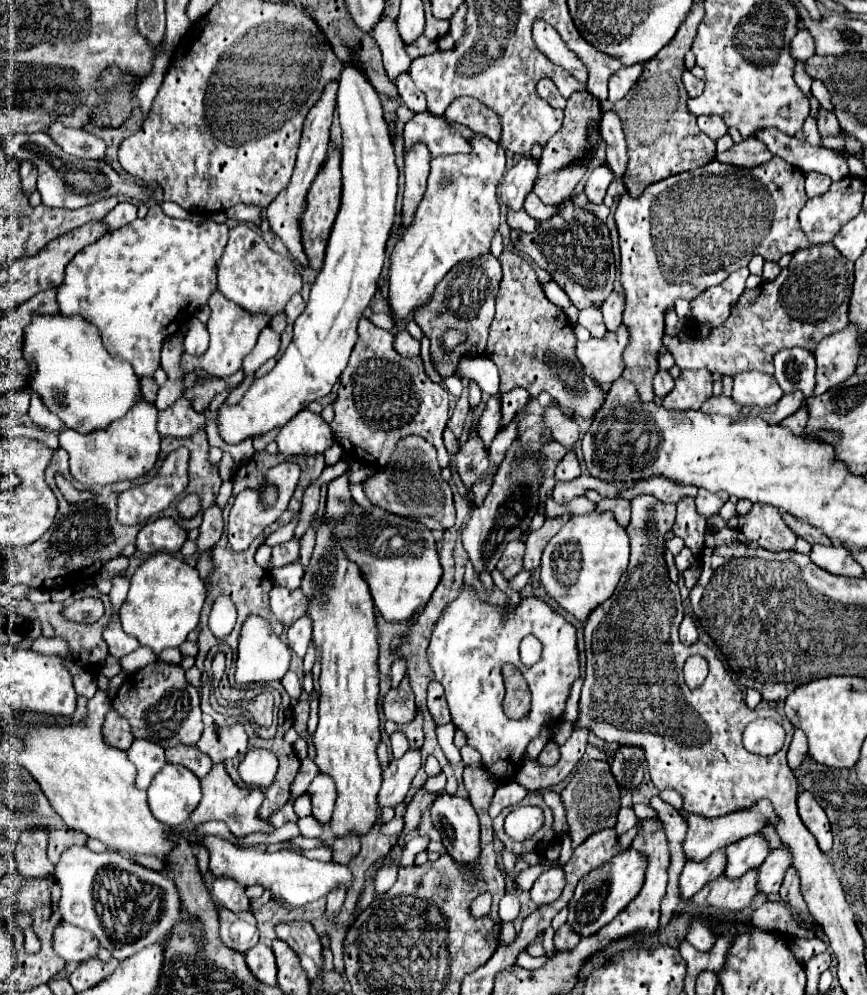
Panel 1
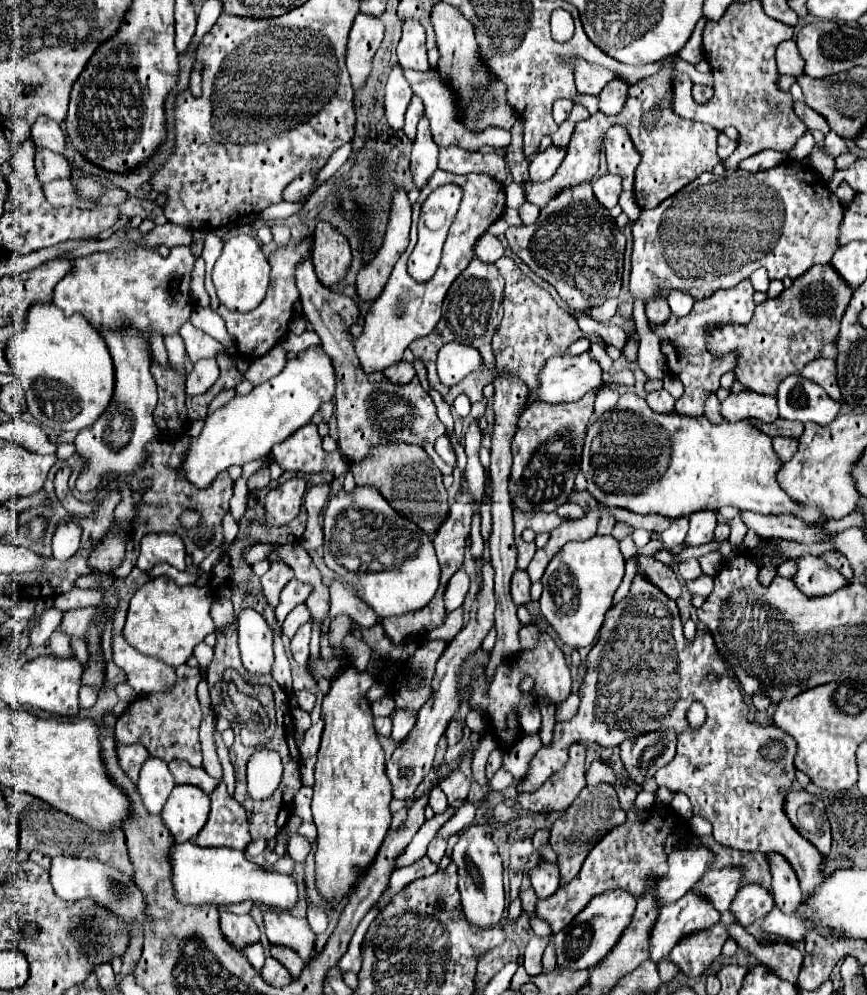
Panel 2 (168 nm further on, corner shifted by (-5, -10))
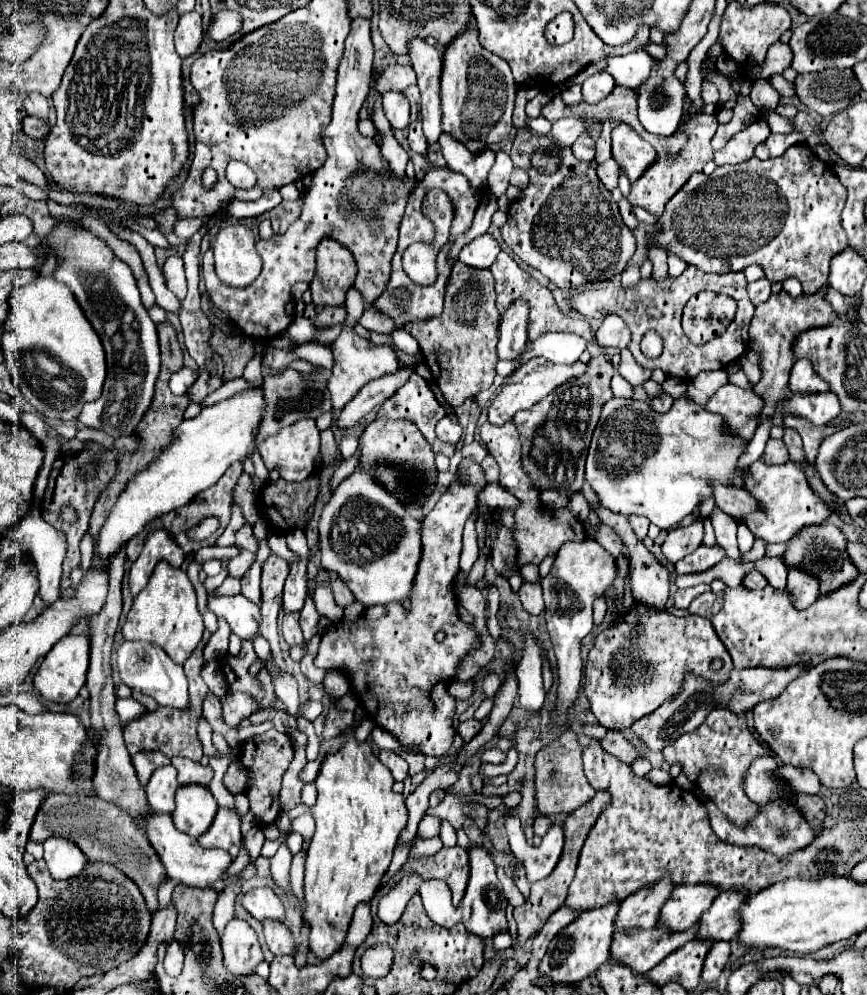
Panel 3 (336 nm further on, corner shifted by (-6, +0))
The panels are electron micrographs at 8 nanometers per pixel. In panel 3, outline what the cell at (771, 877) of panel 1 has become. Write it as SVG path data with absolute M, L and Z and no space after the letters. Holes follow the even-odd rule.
M720 892L712 908L700 916L698 938L734 940L738 936L738 908L746 904L746 892Z

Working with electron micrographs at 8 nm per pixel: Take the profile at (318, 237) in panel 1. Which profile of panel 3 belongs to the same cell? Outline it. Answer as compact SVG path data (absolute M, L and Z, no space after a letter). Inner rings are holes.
M324 238L316 250L316 276L310 282L316 306L344 304L346 290L356 278L356 260L350 250L332 238Z

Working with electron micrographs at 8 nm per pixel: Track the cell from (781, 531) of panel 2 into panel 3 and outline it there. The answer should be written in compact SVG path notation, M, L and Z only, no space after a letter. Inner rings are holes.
M714 484L714 500L716 506L722 508L726 514L730 516L746 516L746 512L754 512L754 508L758 508L758 504L754 504L754 496L750 496L750 492L746 492L740 486L732 486L726 488L722 484Z

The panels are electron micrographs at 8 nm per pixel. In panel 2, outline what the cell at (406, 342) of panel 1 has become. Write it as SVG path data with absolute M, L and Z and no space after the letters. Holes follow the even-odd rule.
M401 360L397 366L391 366L389 370L383 372L383 376L391 382L391 384L397 384L397 386L403 386L403 384L409 384L415 376L415 368L411 364L407 364L405 360Z

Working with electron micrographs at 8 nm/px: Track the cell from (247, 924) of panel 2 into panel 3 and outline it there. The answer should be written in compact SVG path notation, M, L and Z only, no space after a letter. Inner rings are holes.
M232 918L222 932L224 964L232 974L252 974L262 960L262 948L254 928L240 918Z

